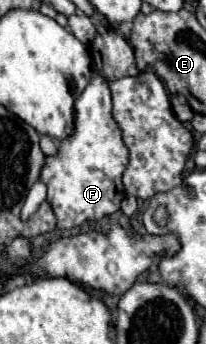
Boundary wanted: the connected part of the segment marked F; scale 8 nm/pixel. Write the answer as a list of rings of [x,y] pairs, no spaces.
[[[95,74],[89,86],[75,102],[75,130],[59,144],[57,156],[49,156],[41,172],[41,182],[47,184],[47,202],[57,216],[57,228],[71,230],[83,222],[101,220],[119,210],[125,198],[121,174],[129,164],[129,148],[113,122],[113,106],[109,94],[109,82]]]

